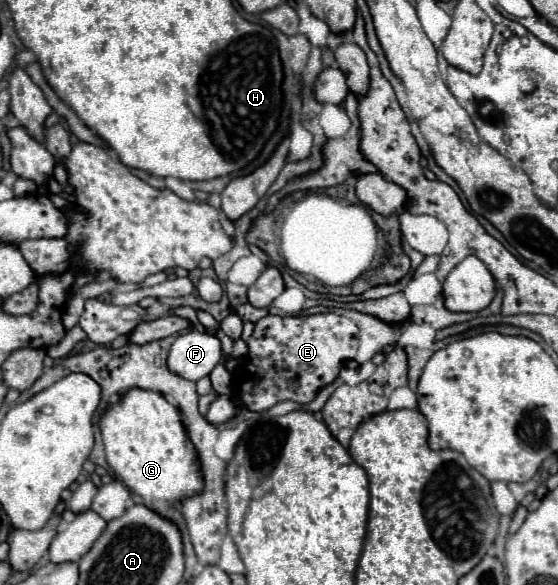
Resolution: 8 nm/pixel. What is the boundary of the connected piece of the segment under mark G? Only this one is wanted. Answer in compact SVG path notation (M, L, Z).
M140 388L126 390L116 404L106 408L98 426L106 448L106 460L114 476L132 490L136 504L144 504L152 510L156 502L174 504L202 490L196 450L186 438L180 412L160 392Z

